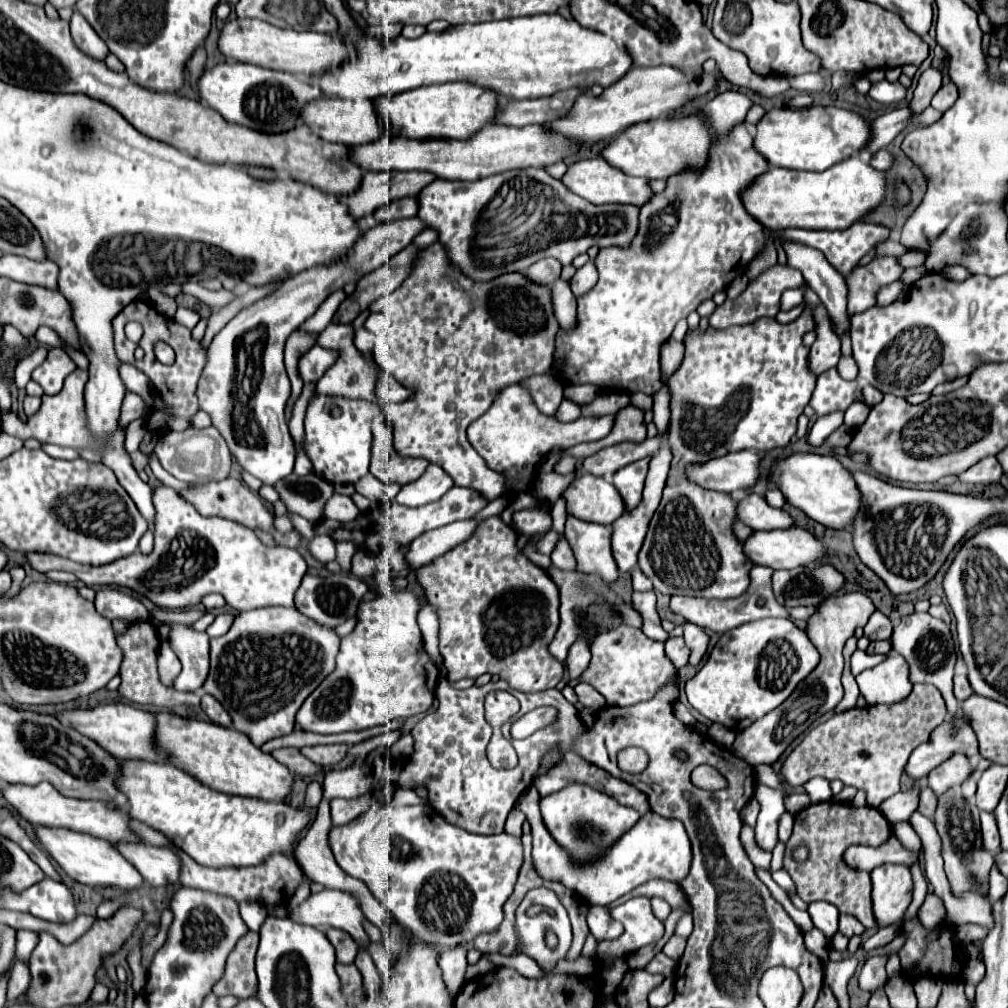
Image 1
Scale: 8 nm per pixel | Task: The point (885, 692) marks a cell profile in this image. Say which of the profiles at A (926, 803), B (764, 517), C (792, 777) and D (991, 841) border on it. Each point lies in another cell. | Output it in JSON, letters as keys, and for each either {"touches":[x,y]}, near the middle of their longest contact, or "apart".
{"A":"apart","B":"apart","C":{"touches":[892,702]},"D":"apart"}

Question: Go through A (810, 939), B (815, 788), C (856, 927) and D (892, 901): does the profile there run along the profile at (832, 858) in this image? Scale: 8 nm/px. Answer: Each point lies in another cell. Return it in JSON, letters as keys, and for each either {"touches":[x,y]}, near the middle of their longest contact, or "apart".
{"A":"apart","B":{"touches":[821,802]},"C":{"touches":[855,918]},"D":{"touches":[871,900]}}

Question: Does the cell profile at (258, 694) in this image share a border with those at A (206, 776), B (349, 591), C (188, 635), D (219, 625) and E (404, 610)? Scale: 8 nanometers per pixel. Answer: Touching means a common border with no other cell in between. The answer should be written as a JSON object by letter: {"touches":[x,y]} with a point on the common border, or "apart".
{"A":{"touches":[245,734]},"B":{"touches":[312,620]},"C":{"touches":[209,664]},"D":{"touches":[226,632]},"E":{"touches":[319,683]}}

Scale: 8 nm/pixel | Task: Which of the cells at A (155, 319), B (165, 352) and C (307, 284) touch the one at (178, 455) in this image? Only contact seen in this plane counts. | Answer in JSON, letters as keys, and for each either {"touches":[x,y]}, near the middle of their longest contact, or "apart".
{"A":{"touches":[176,431]},"B":"apart","C":{"touches":[222,437]}}

